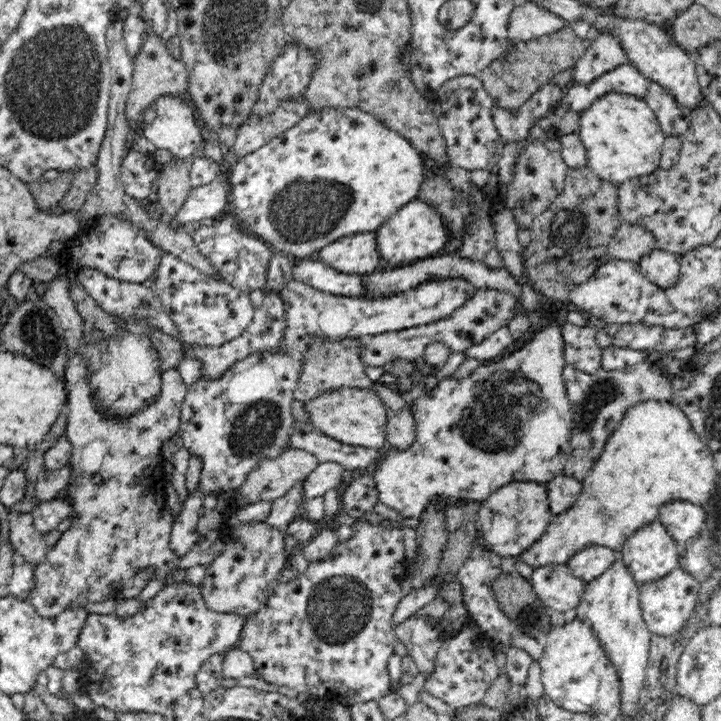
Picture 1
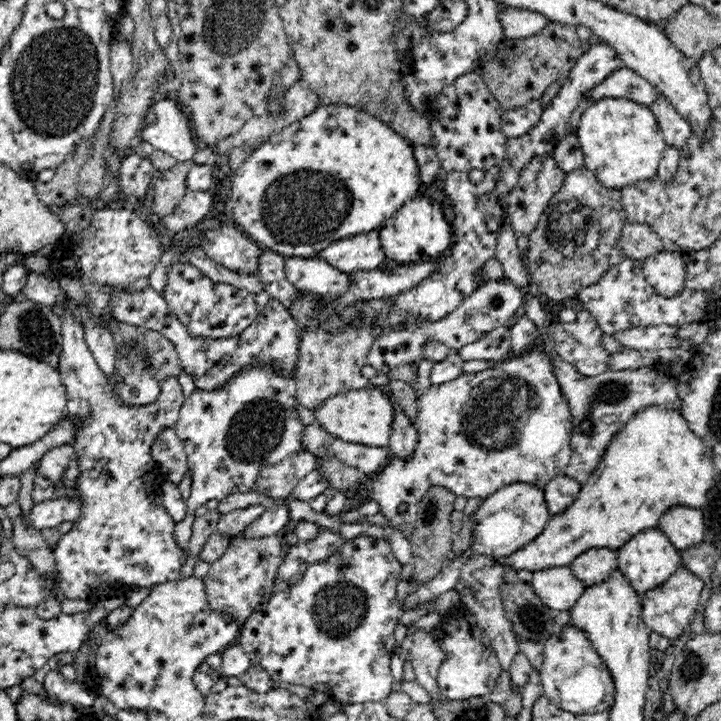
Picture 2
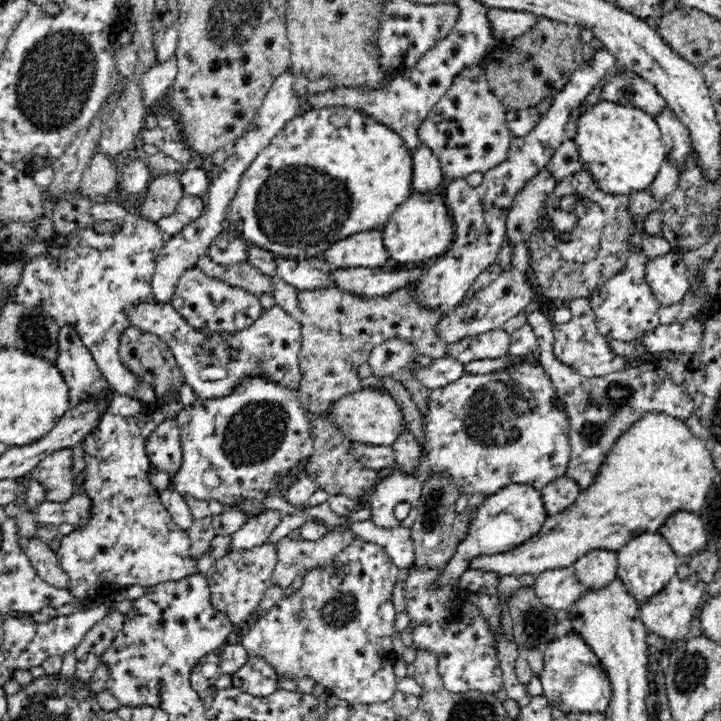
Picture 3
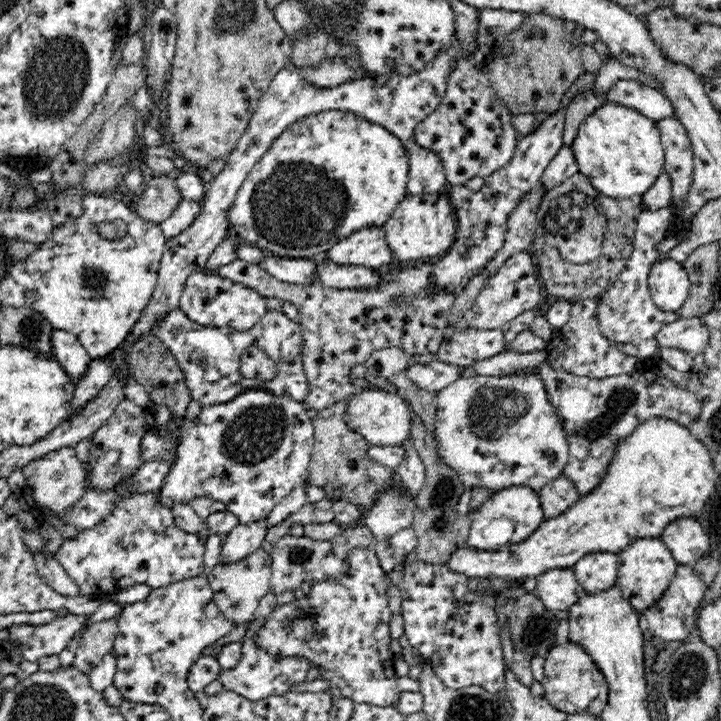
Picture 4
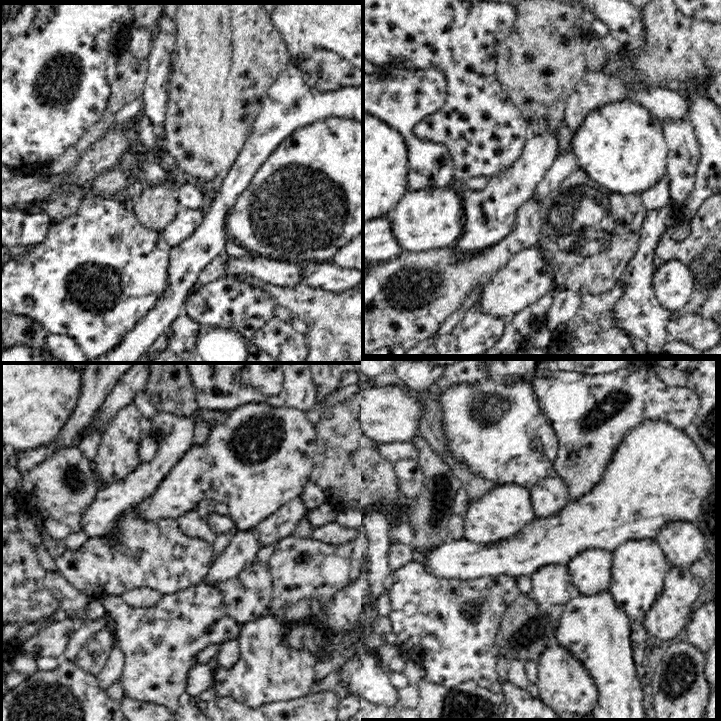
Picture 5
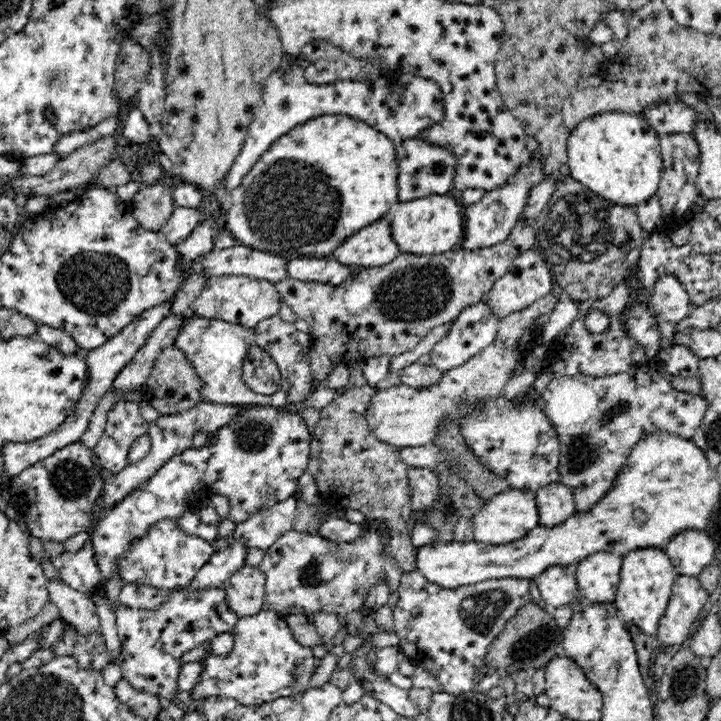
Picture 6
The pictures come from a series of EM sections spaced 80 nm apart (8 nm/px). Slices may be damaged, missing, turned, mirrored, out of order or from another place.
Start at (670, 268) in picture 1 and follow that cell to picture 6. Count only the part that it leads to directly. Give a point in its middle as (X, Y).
(669, 300)

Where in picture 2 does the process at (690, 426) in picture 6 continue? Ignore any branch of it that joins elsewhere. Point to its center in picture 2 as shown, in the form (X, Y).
(601, 406)

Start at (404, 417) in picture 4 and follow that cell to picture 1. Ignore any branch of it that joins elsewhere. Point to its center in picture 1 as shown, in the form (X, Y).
(357, 417)

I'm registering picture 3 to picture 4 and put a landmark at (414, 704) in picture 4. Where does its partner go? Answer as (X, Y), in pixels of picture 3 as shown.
(414, 704)

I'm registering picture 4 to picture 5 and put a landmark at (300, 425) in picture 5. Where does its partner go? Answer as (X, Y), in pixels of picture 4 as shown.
(297, 421)

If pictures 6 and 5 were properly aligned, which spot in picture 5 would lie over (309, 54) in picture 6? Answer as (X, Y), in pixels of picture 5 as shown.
(311, 59)

